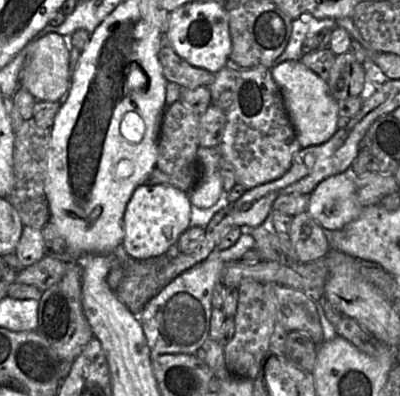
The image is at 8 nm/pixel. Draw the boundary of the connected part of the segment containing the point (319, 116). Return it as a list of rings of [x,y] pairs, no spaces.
[[[287,60],[271,69],[286,113],[302,148],[319,145],[330,139],[338,129],[338,106],[328,89],[326,80],[307,68],[300,60]]]

